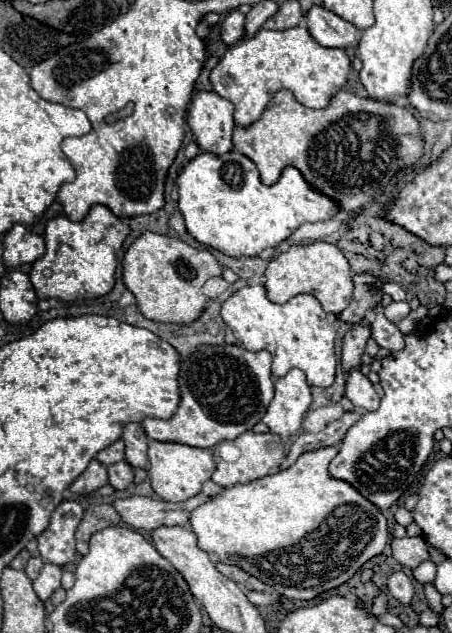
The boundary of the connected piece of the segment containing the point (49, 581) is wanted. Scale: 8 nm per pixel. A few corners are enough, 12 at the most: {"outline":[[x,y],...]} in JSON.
{"outline":[[45,563],[33,589],[47,601],[59,587],[61,567]]}

